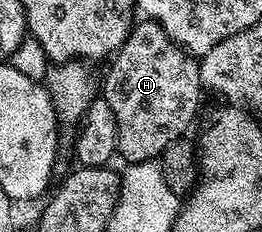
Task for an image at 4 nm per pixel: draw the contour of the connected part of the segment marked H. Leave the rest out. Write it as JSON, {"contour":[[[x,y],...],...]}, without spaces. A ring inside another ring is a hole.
{"contour":[[[141,19],[133,23],[132,33],[111,57],[108,66],[102,99],[110,102],[110,110],[114,110],[114,122],[118,122],[116,151],[119,159],[124,159],[128,164],[156,160],[166,150],[166,146],[170,146],[170,142],[181,139],[187,133],[184,131],[191,126],[192,119],[200,108],[202,85],[199,59],[179,48],[155,20]]]}

